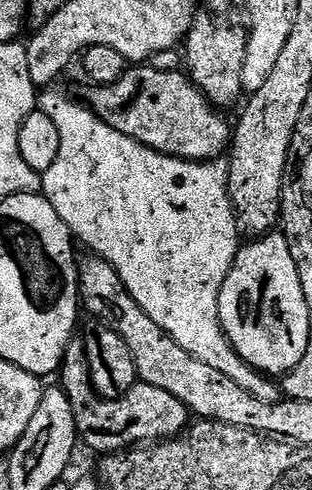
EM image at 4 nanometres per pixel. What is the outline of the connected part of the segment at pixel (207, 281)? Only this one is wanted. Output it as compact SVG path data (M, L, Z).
M44 89L37 98L38 109L57 124L57 132L61 135L61 152L57 152L53 168L41 176L43 197L57 208L57 216L65 220L72 235L80 243L83 241L94 257L104 258L115 269L129 296L141 304L145 316L149 316L157 328L173 336L173 340L177 340L177 344L197 361L209 364L209 368L217 368L217 372L225 372L229 380L241 384L241 388L256 400L265 400L265 404L280 401L278 384L254 370L231 347L219 319L221 288L241 249L239 219L231 207L227 187L227 162L190 162L149 150L137 140L109 128L109 124L98 118L90 106L82 101L74 102L69 95L55 89Z

